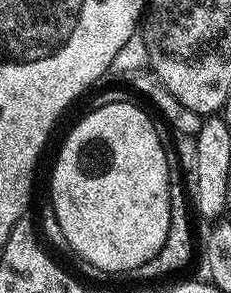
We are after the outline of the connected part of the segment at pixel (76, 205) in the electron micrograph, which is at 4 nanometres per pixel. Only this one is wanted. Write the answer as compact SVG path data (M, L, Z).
M106 103L88 112L67 133L54 163L54 172L50 175L50 199L54 202L58 227L70 242L71 249L98 271L132 273L140 265L152 261L168 237L172 182L170 159L158 136L157 125L150 120L151 112L142 107L134 103Z

